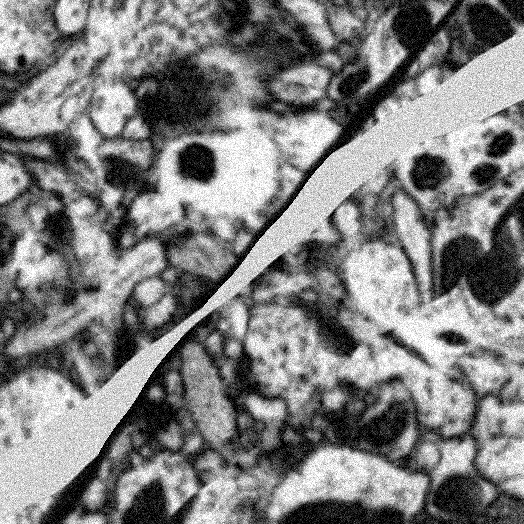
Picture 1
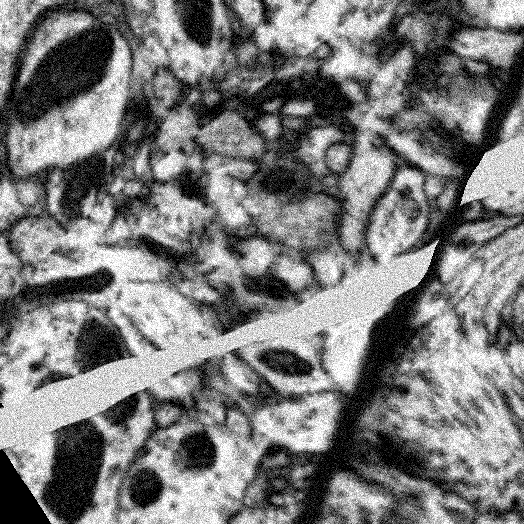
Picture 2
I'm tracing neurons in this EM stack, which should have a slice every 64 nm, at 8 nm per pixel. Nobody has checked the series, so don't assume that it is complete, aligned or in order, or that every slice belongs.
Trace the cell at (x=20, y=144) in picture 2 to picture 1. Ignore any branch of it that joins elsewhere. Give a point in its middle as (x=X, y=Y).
(x=347, y=509)

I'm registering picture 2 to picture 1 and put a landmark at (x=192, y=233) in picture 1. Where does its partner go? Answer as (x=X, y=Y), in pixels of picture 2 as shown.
(x=348, y=234)

